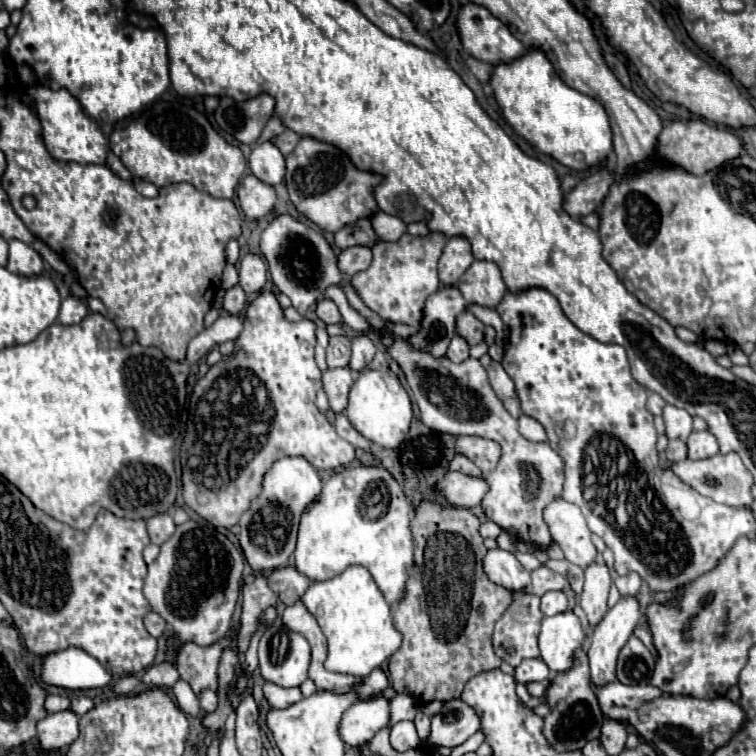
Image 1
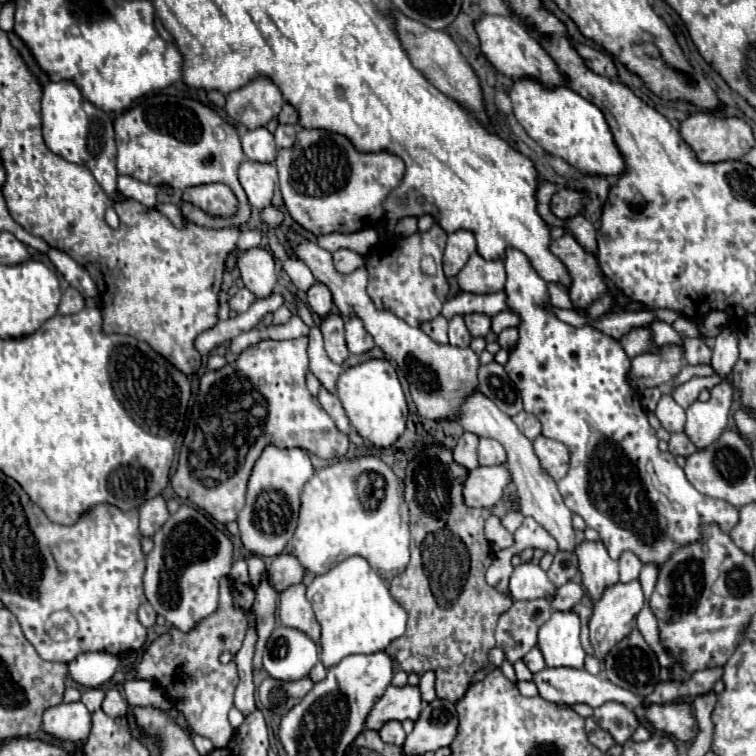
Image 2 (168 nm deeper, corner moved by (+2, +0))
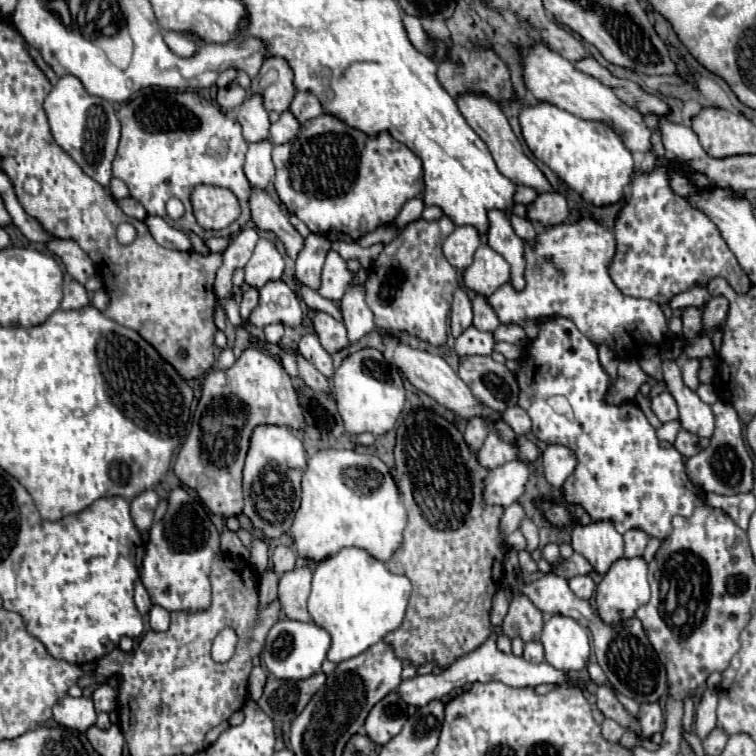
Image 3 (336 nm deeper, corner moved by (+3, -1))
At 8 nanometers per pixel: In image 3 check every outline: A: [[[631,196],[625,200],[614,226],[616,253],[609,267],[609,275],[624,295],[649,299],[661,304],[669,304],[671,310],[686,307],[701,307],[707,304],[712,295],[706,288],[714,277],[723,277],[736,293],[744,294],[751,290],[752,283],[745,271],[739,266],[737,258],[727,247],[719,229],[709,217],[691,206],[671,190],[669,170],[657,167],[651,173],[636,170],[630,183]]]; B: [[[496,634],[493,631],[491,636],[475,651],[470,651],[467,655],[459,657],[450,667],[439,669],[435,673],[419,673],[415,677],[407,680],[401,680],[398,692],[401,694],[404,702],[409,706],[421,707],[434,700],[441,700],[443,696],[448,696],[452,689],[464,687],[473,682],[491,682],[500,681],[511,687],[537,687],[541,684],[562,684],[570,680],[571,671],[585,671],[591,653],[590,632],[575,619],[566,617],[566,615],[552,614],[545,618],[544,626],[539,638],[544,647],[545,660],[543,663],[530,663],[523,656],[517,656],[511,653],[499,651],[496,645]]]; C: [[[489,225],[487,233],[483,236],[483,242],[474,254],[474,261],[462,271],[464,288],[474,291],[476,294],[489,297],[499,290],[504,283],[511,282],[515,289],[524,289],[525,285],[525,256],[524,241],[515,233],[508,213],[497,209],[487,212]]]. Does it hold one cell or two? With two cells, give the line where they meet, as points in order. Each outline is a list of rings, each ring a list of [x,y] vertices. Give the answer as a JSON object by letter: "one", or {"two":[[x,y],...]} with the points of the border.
{"A":{"two":[[705,287],[694,284],[676,294],[667,303]]},"B":{"two":[[545,662],[549,662],[556,668],[569,673]]},"C":{"two":[[483,241],[506,261],[509,266],[510,281]]}}

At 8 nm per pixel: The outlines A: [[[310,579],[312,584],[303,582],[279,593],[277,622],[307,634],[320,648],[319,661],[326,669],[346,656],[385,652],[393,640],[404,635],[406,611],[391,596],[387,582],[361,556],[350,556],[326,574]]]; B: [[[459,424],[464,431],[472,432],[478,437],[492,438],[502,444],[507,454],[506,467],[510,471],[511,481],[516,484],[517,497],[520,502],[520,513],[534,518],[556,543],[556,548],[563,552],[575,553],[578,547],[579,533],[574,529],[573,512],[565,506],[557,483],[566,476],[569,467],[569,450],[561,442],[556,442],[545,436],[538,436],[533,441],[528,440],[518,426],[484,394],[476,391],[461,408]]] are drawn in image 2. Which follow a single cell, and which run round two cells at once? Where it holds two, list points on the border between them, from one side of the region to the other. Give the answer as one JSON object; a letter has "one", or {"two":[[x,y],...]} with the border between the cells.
{"A":{"two":[[306,584],[304,594],[320,627],[320,647]]},"B":{"two":[[532,441],[531,446],[539,461],[539,466],[556,483]]}}

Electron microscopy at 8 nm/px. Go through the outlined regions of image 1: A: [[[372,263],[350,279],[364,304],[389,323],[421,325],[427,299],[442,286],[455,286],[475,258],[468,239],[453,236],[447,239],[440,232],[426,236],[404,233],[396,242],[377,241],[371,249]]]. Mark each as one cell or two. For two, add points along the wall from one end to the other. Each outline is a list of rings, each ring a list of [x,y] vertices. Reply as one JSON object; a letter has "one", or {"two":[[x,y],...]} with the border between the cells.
{"A":{"two":[[447,239],[437,263],[438,279],[442,285]]}}

